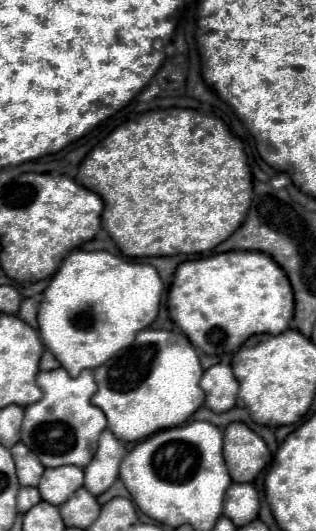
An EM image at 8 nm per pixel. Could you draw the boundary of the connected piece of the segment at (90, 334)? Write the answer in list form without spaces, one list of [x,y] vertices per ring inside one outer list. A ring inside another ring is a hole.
[[[73,250],[53,276],[51,284],[43,292],[43,300],[39,306],[39,334],[43,338],[45,348],[61,362],[61,366],[69,372],[69,376],[77,376],[85,368],[97,368],[115,356],[121,348],[127,348],[135,334],[147,328],[159,312],[159,300],[163,292],[163,282],[157,270],[151,264],[133,262],[121,256],[115,256],[105,250],[85,252]]]

